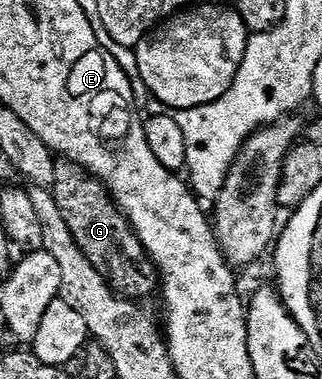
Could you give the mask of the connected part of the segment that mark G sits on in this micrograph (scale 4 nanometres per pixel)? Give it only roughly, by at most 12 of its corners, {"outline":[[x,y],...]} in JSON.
{"outline":[[61,161],[51,190],[75,245],[116,295],[159,272],[100,181]]}

